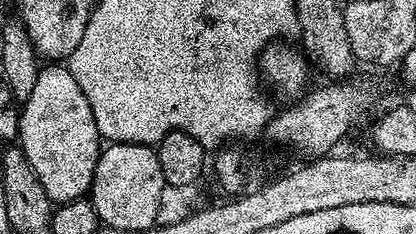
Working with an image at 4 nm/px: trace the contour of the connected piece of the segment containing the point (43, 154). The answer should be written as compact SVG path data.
M45 65L34 80L34 92L22 102L18 146L30 160L30 168L38 172L53 204L78 200L91 191L102 139L94 124L94 112L90 112L90 100L78 88L78 80L67 65Z

